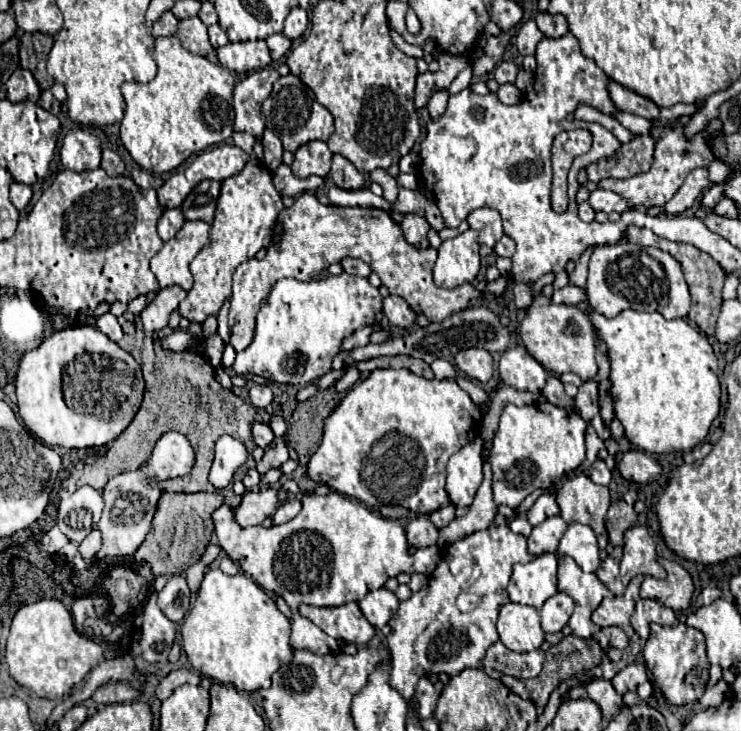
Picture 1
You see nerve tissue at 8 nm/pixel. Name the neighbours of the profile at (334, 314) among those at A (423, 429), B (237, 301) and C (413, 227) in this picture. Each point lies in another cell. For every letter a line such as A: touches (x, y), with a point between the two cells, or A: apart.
A: apart
B: touches (268, 294)
C: apart

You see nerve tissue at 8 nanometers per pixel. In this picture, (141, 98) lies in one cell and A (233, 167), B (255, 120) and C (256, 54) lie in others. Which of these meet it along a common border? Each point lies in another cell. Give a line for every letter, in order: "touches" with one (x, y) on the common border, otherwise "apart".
A: touches (206, 149)
B: touches (232, 106)
C: touches (226, 67)

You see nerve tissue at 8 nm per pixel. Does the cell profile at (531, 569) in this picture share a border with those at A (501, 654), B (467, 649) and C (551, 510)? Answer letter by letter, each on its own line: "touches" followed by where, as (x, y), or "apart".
A: apart
B: touches (510, 577)
C: apart

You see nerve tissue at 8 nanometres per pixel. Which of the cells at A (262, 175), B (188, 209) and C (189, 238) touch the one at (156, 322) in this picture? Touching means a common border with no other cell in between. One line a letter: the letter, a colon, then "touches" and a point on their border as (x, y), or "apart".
A: touches (182, 300)
B: apart
C: touches (175, 285)

